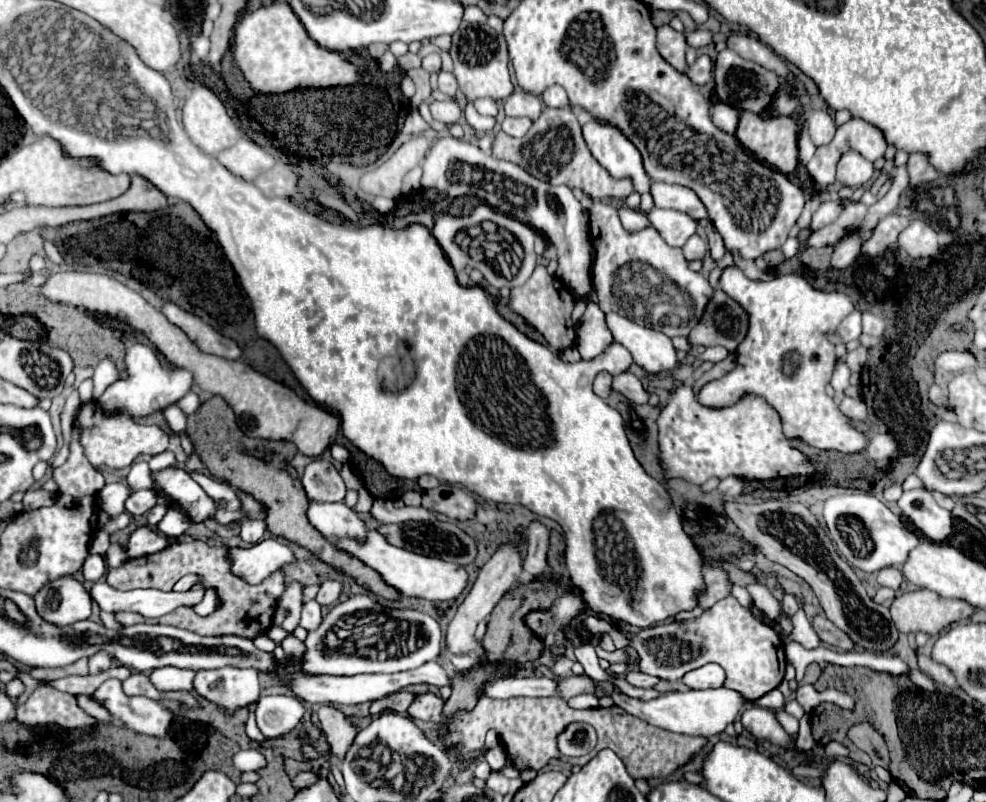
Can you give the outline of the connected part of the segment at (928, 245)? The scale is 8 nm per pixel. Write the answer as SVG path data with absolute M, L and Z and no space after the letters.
M922 219L910 221L910 225L898 235L898 245L910 257L934 257L940 251L936 231Z

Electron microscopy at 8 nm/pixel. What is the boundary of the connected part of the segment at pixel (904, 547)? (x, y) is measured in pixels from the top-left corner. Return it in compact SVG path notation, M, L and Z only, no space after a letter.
M852 493L852 495L836 495L836 497L830 497L824 503L824 511L822 511L822 517L826 521L826 527L828 529L834 529L834 521L838 521L838 517L842 517L842 515L852 515L852 517L860 519L864 523L864 529L868 531L872 543L874 543L874 551L868 557L856 557L856 563L854 563L858 569L862 569L866 573L874 573L874 571L880 571L884 567L900 567L908 559L910 549L914 549L918 545L918 537L912 531L908 531L902 525L900 517L894 515L874 495L868 495L868 493Z

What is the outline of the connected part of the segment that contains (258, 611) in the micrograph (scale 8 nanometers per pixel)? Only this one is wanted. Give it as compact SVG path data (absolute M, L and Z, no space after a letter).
M202 541L174 543L174 545L168 545L160 553L146 555L146 557L140 557L140 559L128 559L122 567L110 569L106 583L110 587L118 589L118 591L150 589L150 587L170 591L174 587L174 583L188 573L196 573L202 579L204 585L216 589L220 605L216 607L214 613L210 613L206 617L200 617L190 607L178 607L172 613L168 613L164 617L158 617L158 619L144 619L142 615L136 615L136 613L116 613L114 615L116 621L122 627L136 625L136 623L166 623L166 625L174 625L174 627L180 627L180 629L188 629L188 631L198 633L198 635L210 635L210 637L238 635L238 637L248 637L248 639L254 639L254 637L258 637L258 635L262 635L270 629L272 617L274 617L274 611L276 611L276 603L278 603L280 595L284 593L284 575L274 573L266 583L248 585L244 579L236 577L230 571L230 559L228 559L226 547L210 547Z

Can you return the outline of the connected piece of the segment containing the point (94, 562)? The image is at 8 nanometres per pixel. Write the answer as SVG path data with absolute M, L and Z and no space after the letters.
M88 555L82 565L82 577L86 581L98 581L102 579L102 557L100 555Z

